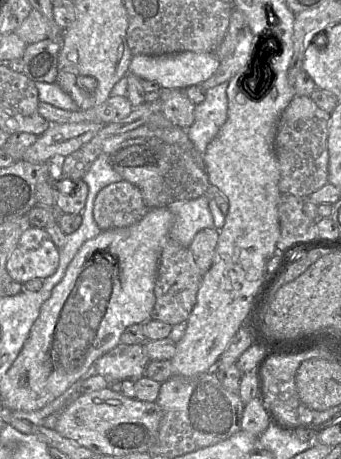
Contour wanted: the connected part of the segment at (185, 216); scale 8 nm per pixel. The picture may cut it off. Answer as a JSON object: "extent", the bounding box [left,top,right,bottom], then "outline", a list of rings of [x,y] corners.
{"extent":[167,194,215,247],"outline":[[[204,194],[195,199],[179,200],[167,205],[174,216],[169,238],[189,247],[200,230],[215,227],[209,200],[209,196]]]}

